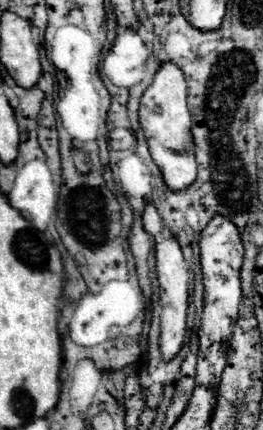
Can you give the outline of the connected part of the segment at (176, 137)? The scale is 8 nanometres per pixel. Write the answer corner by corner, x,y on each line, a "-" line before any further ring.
161,64
159,72
155,74
153,84
145,90
139,108
139,122
147,136
147,144
155,164
159,166
165,184
173,192
187,190
197,178
197,164
195,164
195,144
191,134
191,114
187,108
187,84
183,72
173,64

